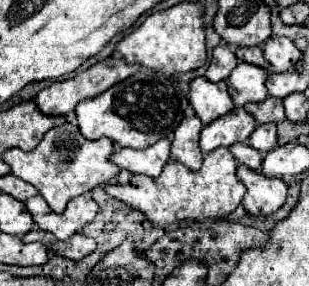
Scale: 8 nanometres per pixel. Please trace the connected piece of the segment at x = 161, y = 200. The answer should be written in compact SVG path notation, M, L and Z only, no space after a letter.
M218 148L216 152L210 152L210 154L204 156L202 168L198 172L192 172L184 164L176 164L174 160L170 160L164 166L164 170L162 170L160 176L152 178L152 176L140 176L138 174L128 184L110 184L110 186L106 186L106 192L112 198L118 198L124 204L132 206L134 210L140 210L148 218L148 222L152 222L152 226L166 226L166 224L172 224L172 222L178 222L178 220L224 218L224 216L228 216L242 202L242 196L246 194L244 184L236 178L236 168L238 168L238 162L232 156L232 152L228 148Z

